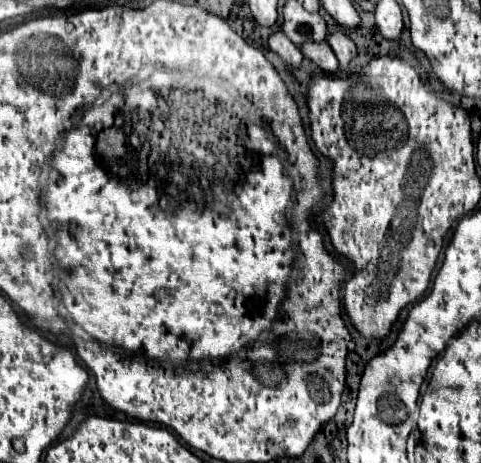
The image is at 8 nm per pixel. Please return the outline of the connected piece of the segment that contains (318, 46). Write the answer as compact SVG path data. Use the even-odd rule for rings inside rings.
M321 41L321 43L303 43L301 53L327 73L335 73L337 67L339 67L333 49L329 49L329 45L325 41Z

